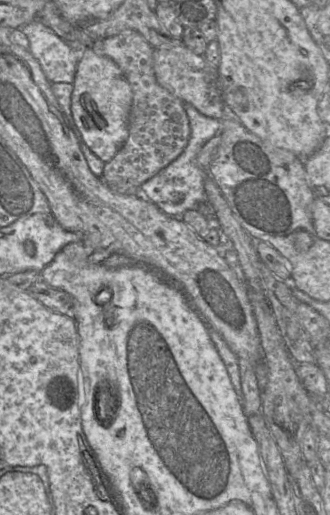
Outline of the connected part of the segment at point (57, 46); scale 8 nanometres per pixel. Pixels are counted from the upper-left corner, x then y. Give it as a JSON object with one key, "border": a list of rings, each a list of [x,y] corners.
{"border":[[[34,20],[21,27],[29,40],[29,51],[39,62],[50,83],[72,83],[81,49],[59,37],[42,21]]]}

